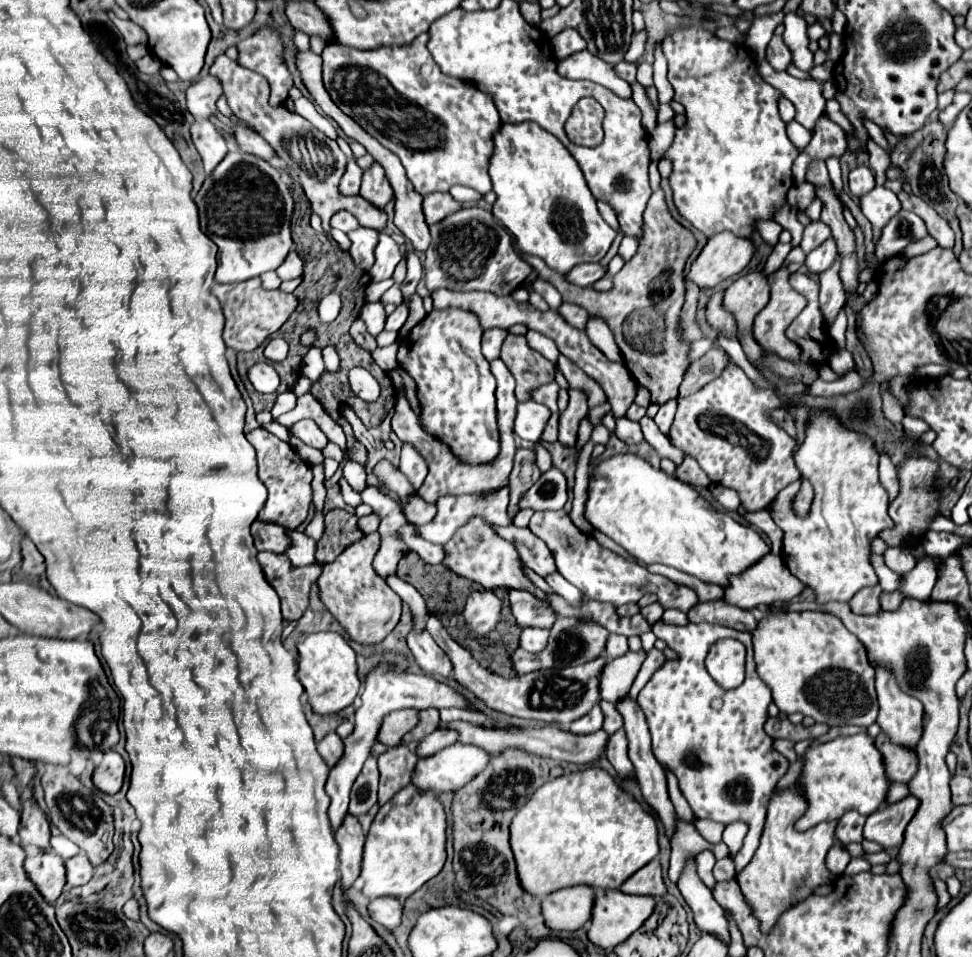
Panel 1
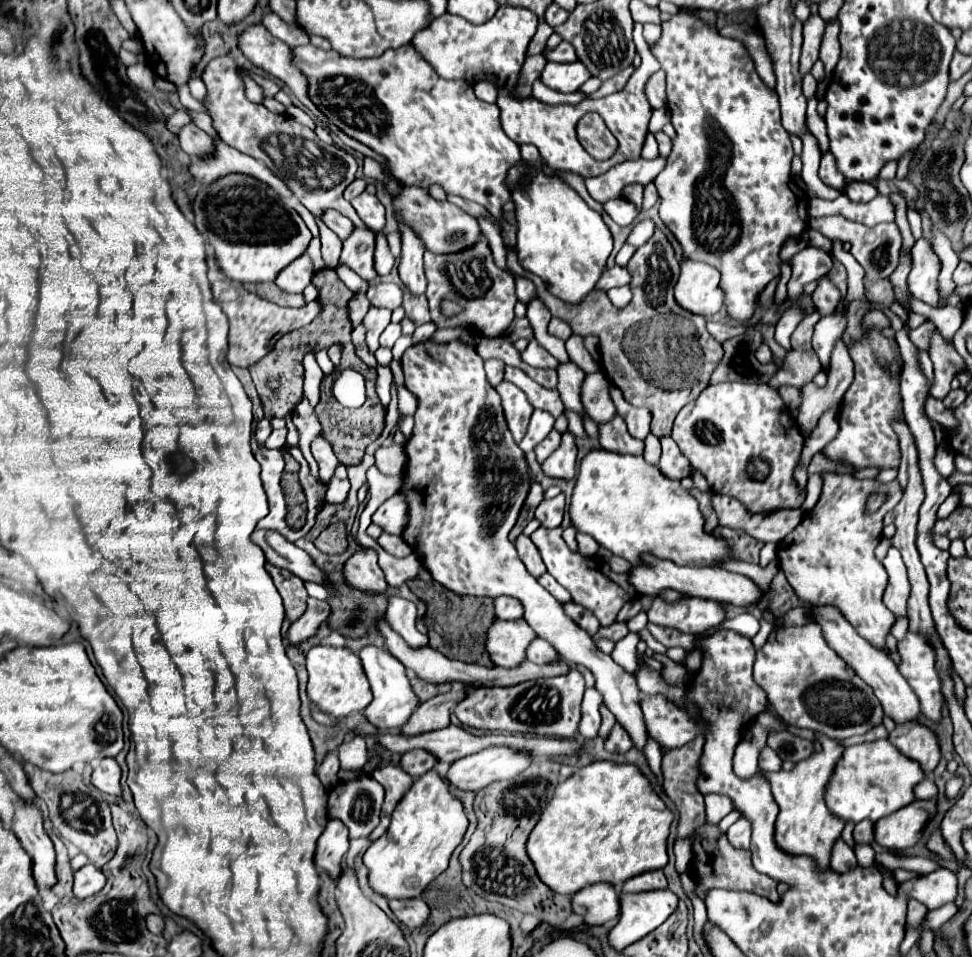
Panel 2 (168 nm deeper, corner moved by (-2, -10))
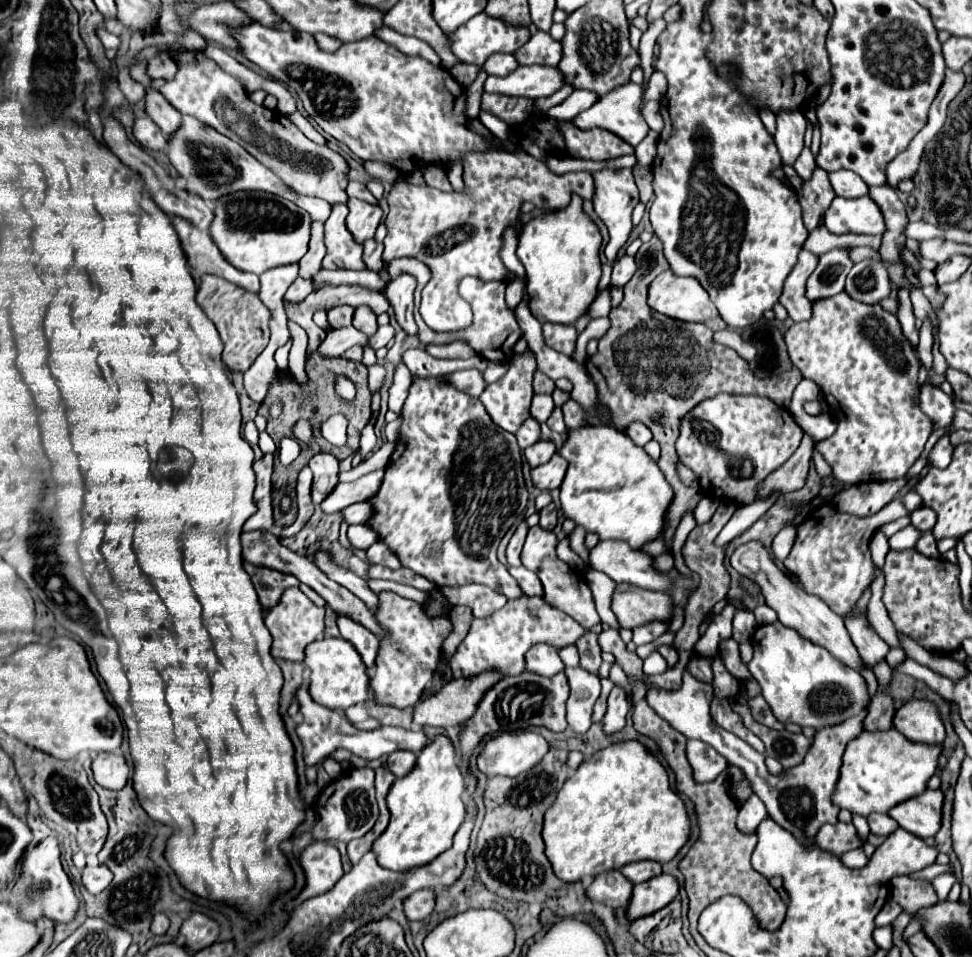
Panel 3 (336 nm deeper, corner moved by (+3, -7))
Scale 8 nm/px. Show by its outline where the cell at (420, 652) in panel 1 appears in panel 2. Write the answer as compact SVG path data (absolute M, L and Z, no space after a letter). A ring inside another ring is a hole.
M390 596L388 606L386 606L386 620L412 648L428 644L428 638L424 634L420 634L414 626L414 622L416 622L416 604L414 602L404 600L400 596Z

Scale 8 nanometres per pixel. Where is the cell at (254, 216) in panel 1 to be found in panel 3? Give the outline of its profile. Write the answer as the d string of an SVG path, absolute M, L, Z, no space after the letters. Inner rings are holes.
M237 191L237 193L223 195L215 201L215 217L209 225L209 235L217 243L223 257L235 269L261 275L267 269L287 265L287 263L297 263L307 253L309 223L311 223L309 213L305 213L303 209L293 205L293 201L287 201L283 197L277 197L273 193L265 193L265 191Z

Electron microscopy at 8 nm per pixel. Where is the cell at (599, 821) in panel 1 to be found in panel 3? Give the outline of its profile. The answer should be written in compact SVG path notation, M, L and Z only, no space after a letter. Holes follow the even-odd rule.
M623 741L587 757L563 783L557 799L545 811L541 835L545 843L545 857L549 859L553 873L563 883L575 883L583 877L595 877L635 861L671 861L689 837L689 817L683 801L669 785L663 765L647 753L639 741Z

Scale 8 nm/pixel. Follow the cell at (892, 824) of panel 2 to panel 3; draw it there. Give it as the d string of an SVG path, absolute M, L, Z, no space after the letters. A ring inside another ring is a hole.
M923 791L907 801L901 801L889 811L889 817L899 823L901 829L913 833L915 837L929 839L941 827L941 807L943 807L943 793L937 791Z

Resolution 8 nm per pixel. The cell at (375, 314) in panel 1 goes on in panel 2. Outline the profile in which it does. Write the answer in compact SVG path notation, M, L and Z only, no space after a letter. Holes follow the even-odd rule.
M370 308L362 324L366 328L366 344L368 344L368 350L374 354L378 350L380 332L390 324L390 310L386 310L386 308Z

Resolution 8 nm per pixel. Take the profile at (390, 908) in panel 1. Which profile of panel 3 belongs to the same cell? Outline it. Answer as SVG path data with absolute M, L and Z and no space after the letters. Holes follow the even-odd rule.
M419 889L403 901L403 911L409 921L421 921L431 915L433 905L435 905L435 893L431 889Z

